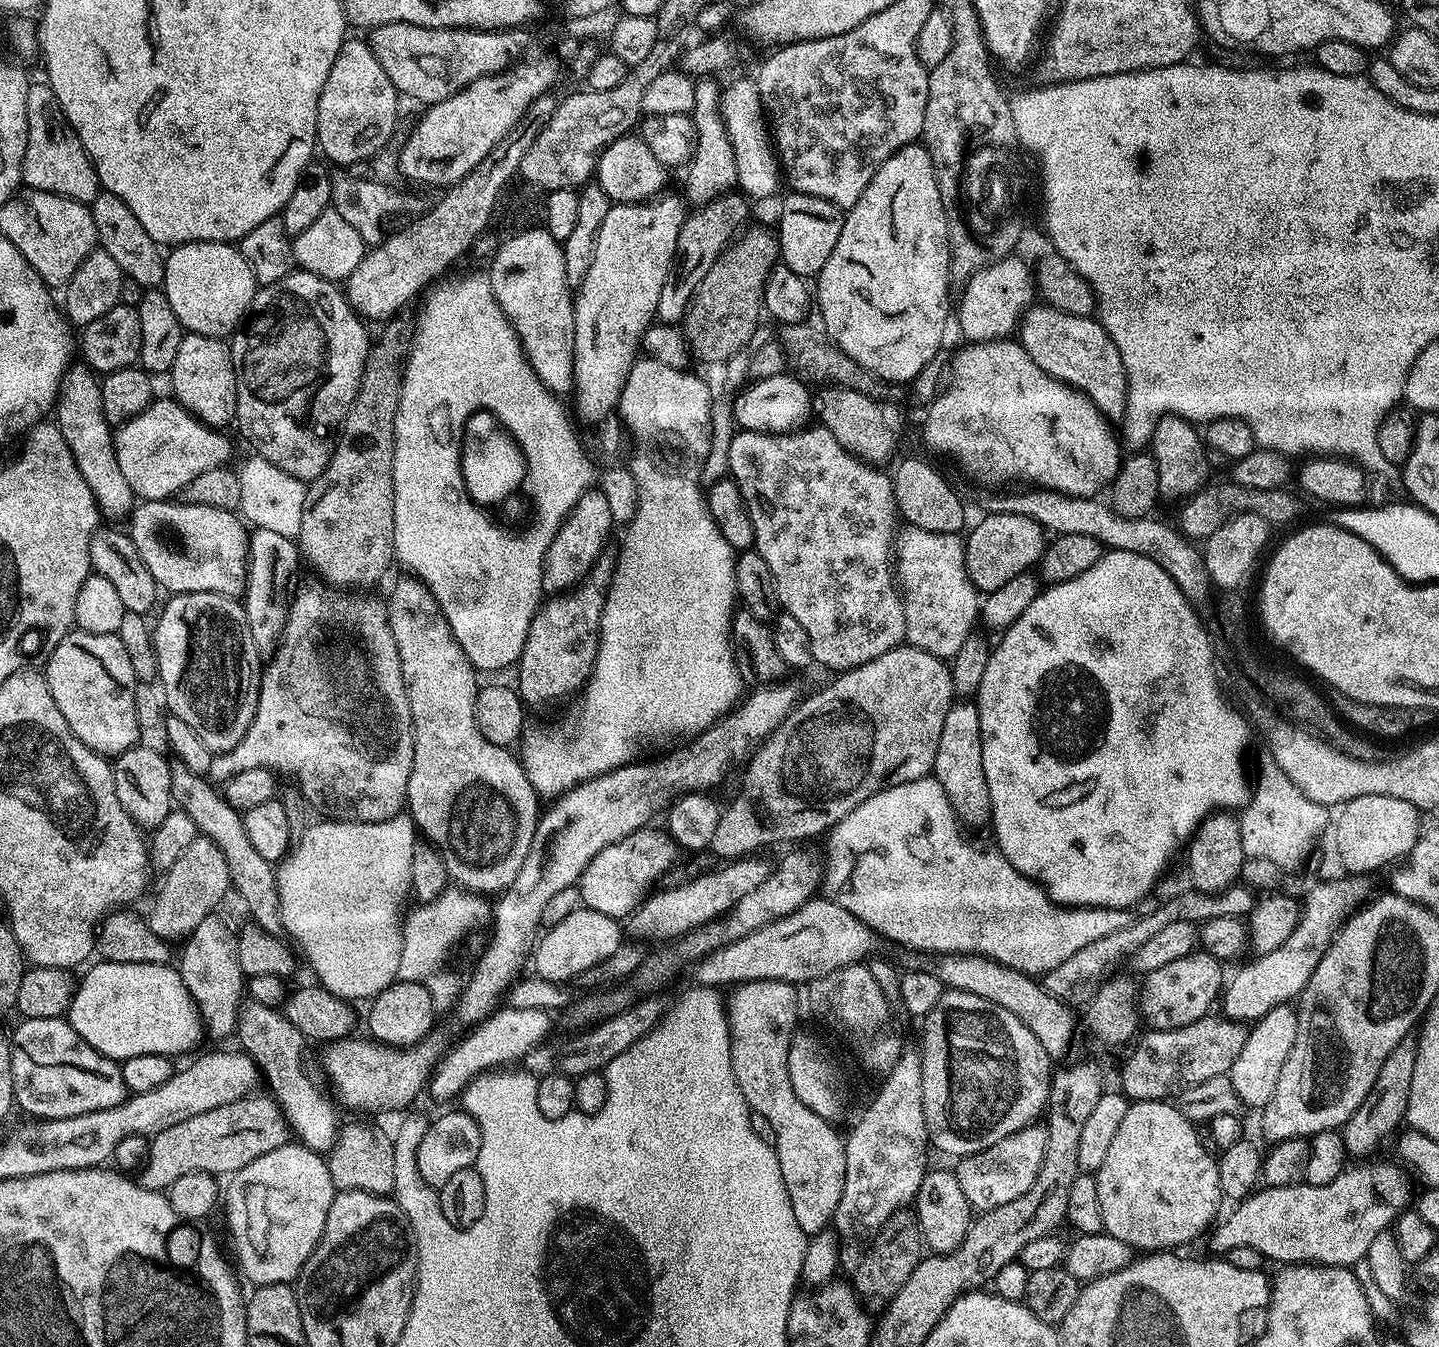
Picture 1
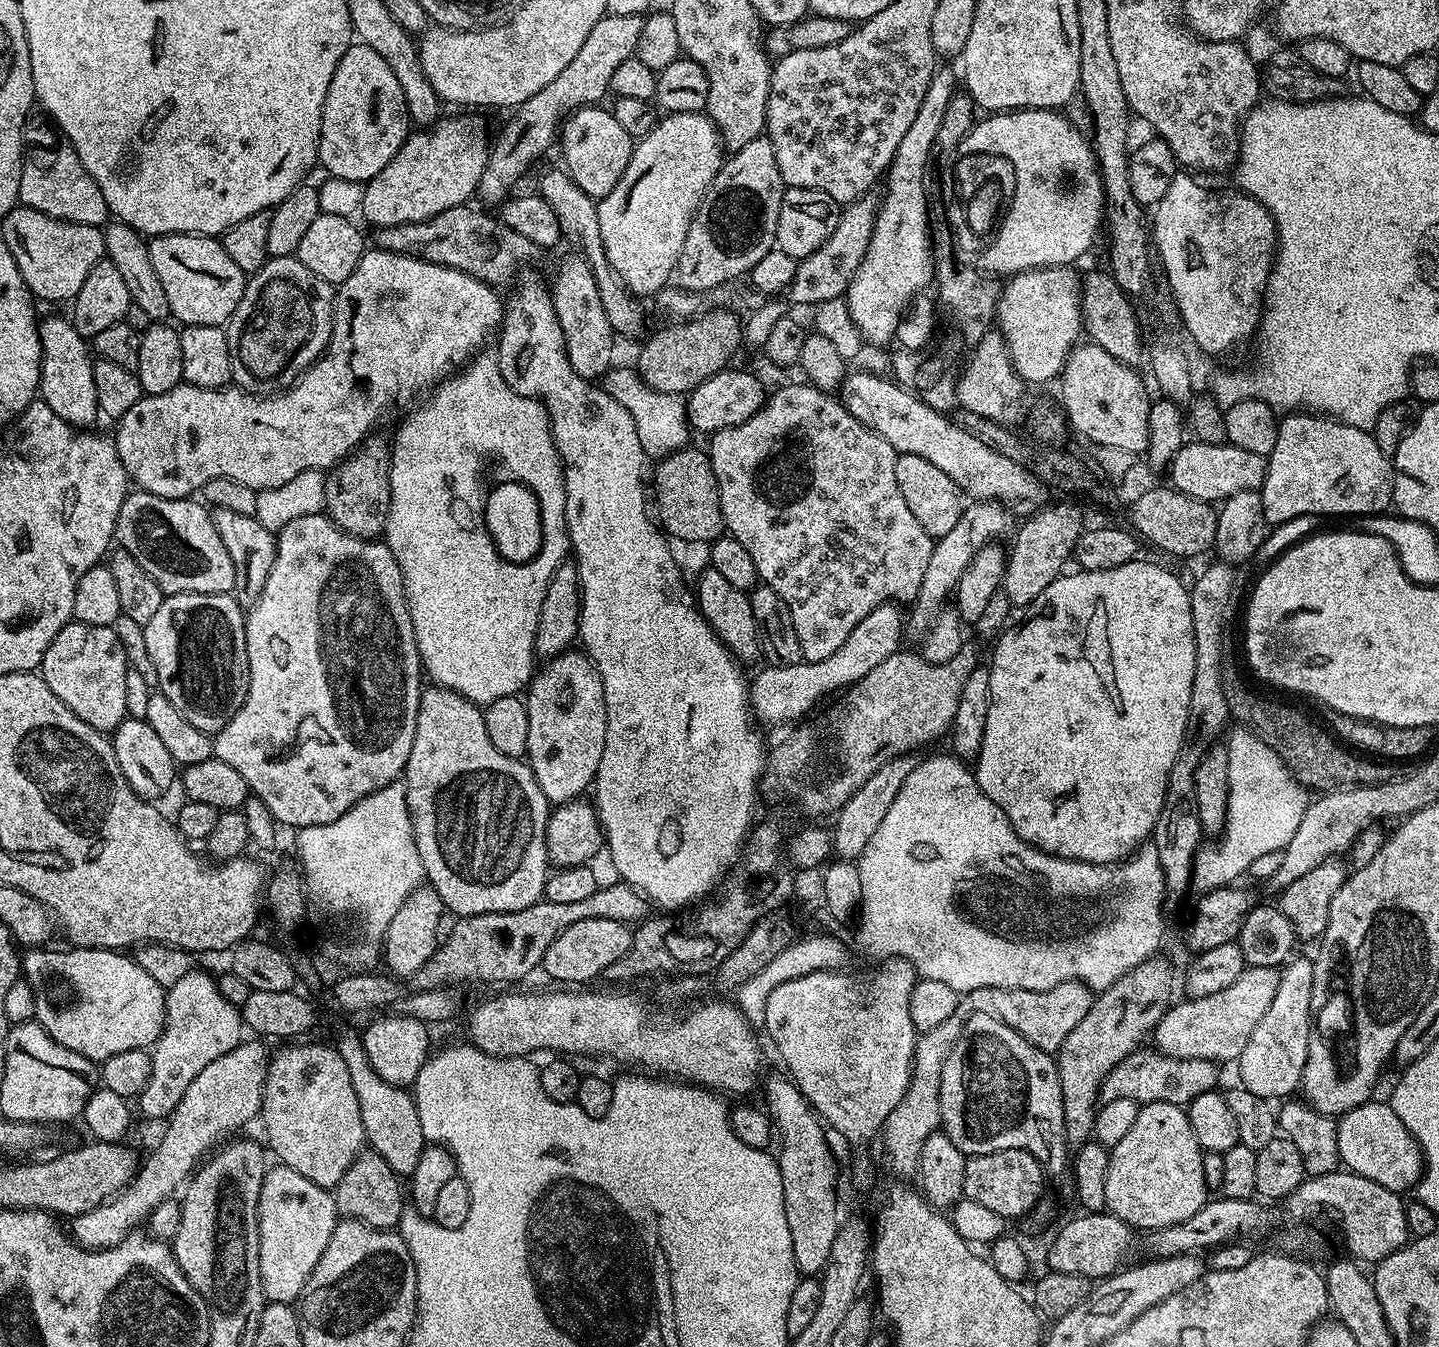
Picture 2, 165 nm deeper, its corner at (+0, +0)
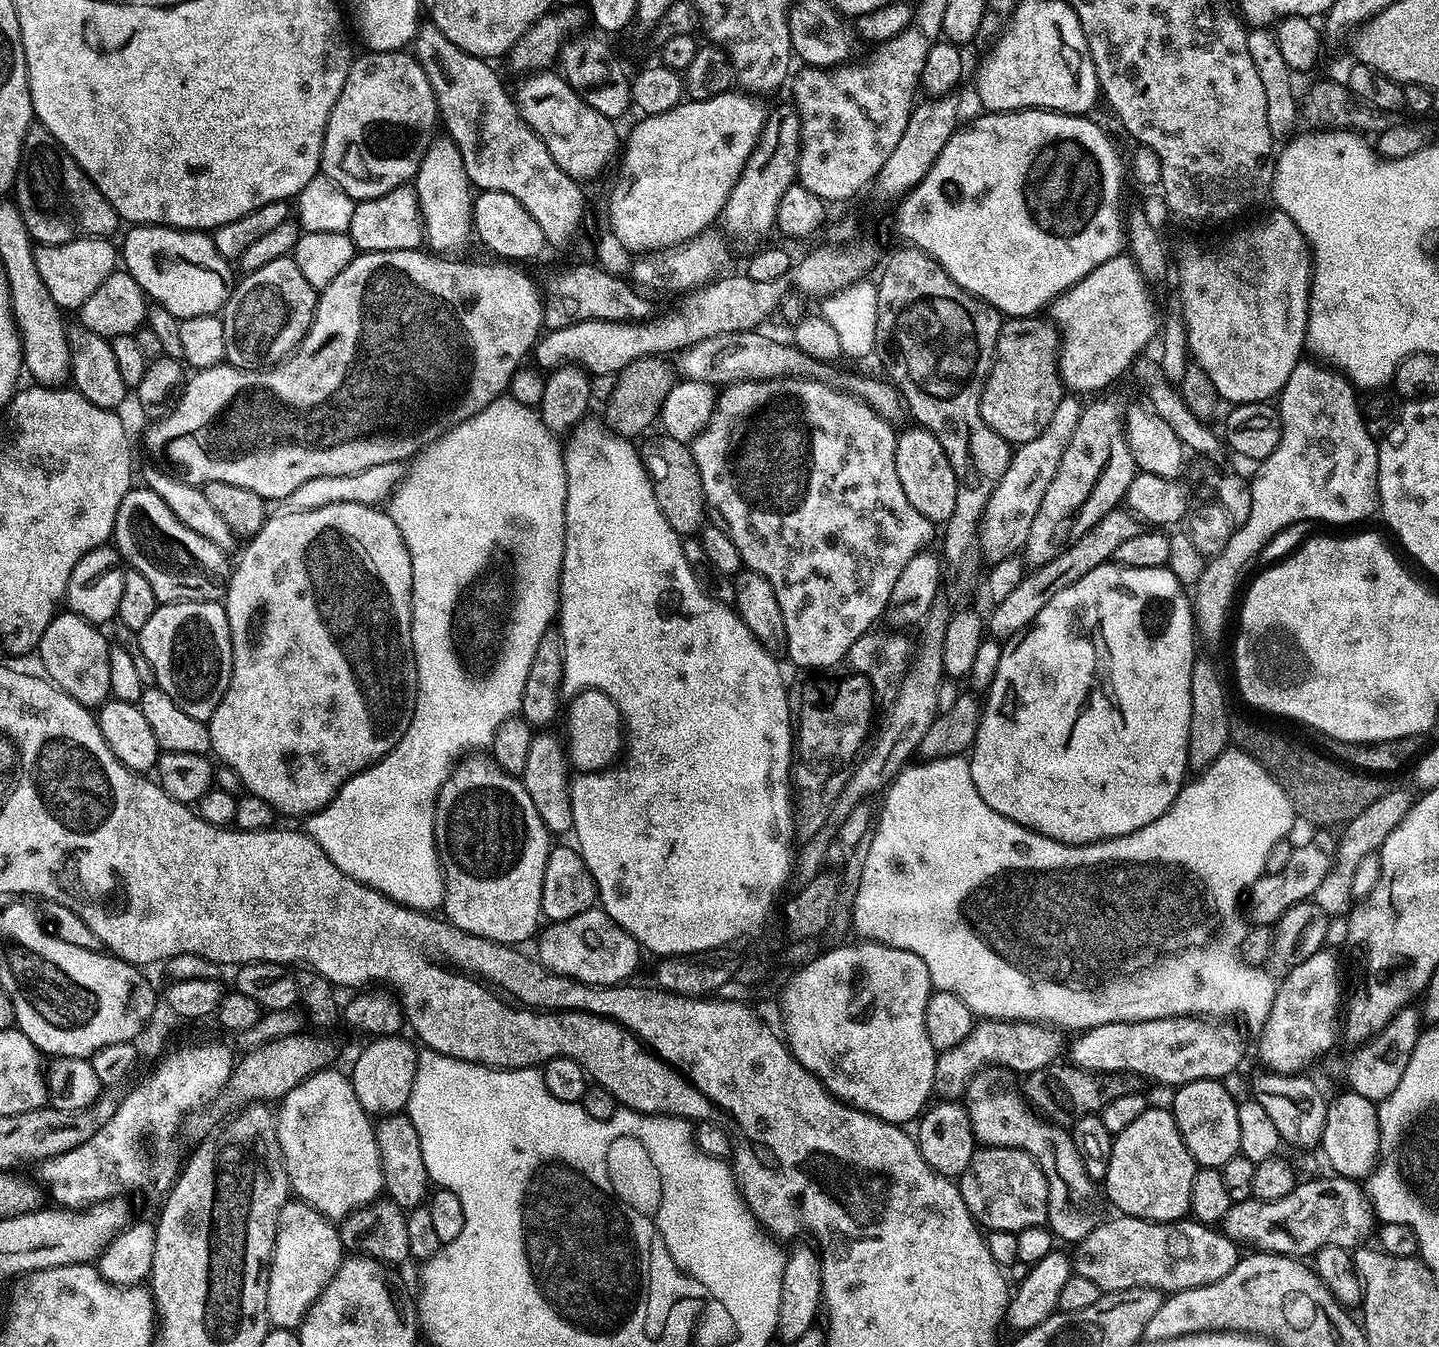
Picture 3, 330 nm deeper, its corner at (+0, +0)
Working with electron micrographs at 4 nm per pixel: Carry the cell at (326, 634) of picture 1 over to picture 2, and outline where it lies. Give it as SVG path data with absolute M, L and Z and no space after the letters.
M324 514L294 518L294 522L287 524L276 536L276 557L274 566L270 566L270 578L266 578L262 594L258 594L252 607L247 609L244 629L248 693L234 718L230 718L230 722L226 722L226 726L215 733L214 756L215 759L226 762L226 766L234 766L234 770L242 774L249 793L269 808L277 825L289 824L292 830L299 830L329 824L342 818L342 814L346 814L346 810L350 810L362 798L401 779L410 758L410 746L414 746L414 730L422 695L422 665L408 609L408 595L404 593L404 575L387 543L376 538L352 536L349 532L342 531Z

